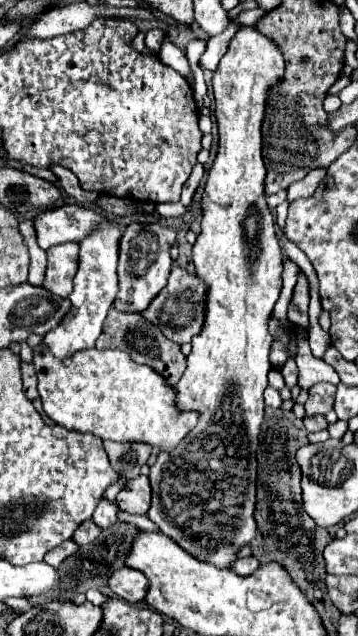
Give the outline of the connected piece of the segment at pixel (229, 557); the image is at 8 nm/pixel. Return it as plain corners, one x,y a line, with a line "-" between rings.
240,25
230,39
226,55
220,59
214,77
214,99
220,147
212,167
208,169
202,193
202,233
198,235
192,257
196,275
206,283
206,317
202,331
192,339
192,353
182,379
176,383
178,407
196,409
200,413
198,425
180,447
170,453
158,453
158,461
150,467
152,507
148,517
160,527
164,535
174,539
180,547
190,551
196,559
214,563
216,567
230,567
236,551
248,545
256,535
254,503
256,503
256,447
264,417
262,393
268,385
270,345
272,333
268,321
282,289
284,253
276,239
274,217
264,197
266,167
262,161
262,123
266,115
268,95
286,71
282,51
274,39
260,33
256,27

